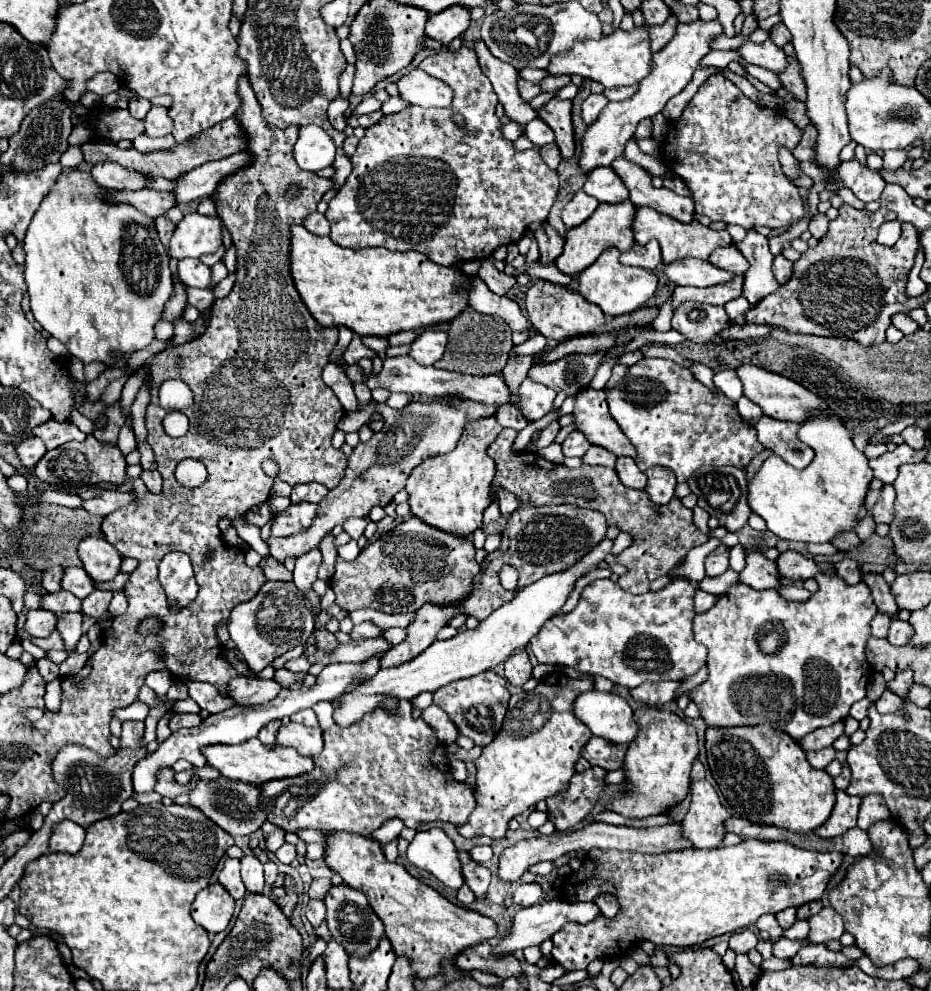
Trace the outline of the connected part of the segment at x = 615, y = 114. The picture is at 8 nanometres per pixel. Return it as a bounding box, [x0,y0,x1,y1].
[578,21,722,173]

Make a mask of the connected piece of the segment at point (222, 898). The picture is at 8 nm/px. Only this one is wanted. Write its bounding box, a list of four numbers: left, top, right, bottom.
[192,885,234,933]

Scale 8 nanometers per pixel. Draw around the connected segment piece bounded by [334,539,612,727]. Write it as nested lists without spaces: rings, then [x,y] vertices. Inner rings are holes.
[[[610,539],[600,541],[586,557],[582,557],[580,563],[576,563],[568,571],[562,571],[556,575],[546,575],[540,581],[520,589],[518,595],[510,603],[504,603],[500,609],[496,609],[476,629],[466,629],[446,641],[434,641],[416,659],[410,659],[410,663],[380,669],[372,679],[364,681],[356,689],[342,695],[338,707],[334,709],[334,723],[340,727],[350,727],[358,719],[362,719],[366,713],[376,711],[386,697],[392,697],[398,701],[402,701],[402,699],[410,701],[424,691],[436,691],[456,679],[474,677],[474,675],[484,673],[484,671],[492,669],[494,665],[506,661],[514,649],[526,647],[530,643],[530,639],[540,631],[540,627],[548,619],[552,619],[556,615],[556,611],[566,603],[566,599],[570,597],[570,593],[574,589],[574,583],[590,569],[596,569],[598,563],[602,563],[604,557],[610,553],[610,549],[612,549]]]

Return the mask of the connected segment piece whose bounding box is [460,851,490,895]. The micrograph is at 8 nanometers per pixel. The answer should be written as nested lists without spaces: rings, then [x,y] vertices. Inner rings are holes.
[[[464,851],[460,853],[460,861],[462,861],[462,873],[466,879],[466,885],[474,891],[474,895],[484,895],[490,885],[490,871],[478,865],[476,861],[472,861],[470,855]]]

